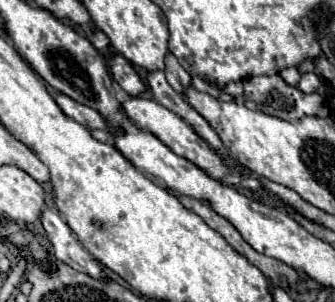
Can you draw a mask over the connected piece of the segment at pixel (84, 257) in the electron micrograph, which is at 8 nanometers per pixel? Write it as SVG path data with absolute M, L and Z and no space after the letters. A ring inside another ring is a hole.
M46 207L42 211L42 219L40 221L42 221L42 227L46 231L46 237L50 239L52 247L54 247L54 255L60 261L68 263L72 269L82 271L82 273L86 273L90 277L98 277L98 279L108 277L102 271L100 263L94 261L90 257L90 253L80 245L76 233L66 225L66 221L60 217L58 211Z

